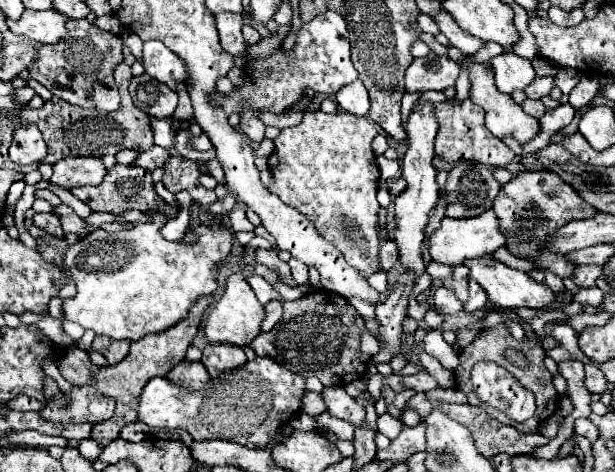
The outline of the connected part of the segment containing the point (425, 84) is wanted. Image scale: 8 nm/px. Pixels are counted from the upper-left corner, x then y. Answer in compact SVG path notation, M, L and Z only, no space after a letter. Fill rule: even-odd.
M430 52L424 58L414 58L414 62L406 68L406 92L428 92L428 90L444 90L454 86L458 78L458 64L450 58L440 58Z

